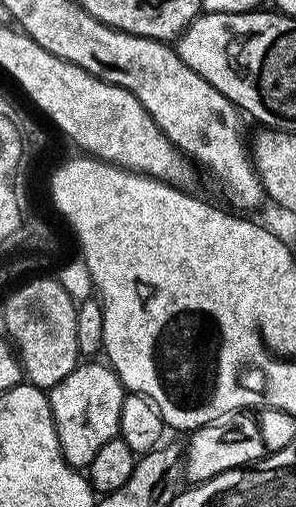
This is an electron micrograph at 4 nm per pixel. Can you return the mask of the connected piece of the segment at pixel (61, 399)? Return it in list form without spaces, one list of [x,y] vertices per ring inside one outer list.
[[[79,363],[78,367],[70,369],[68,378],[58,380],[48,392],[62,456],[79,470],[89,469],[92,458],[96,458],[103,446],[118,436],[120,406],[127,394],[113,367],[101,363]]]

